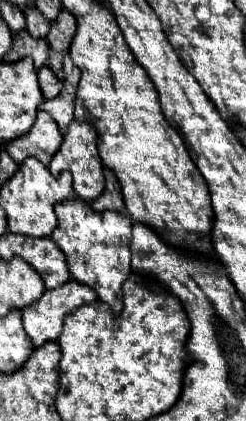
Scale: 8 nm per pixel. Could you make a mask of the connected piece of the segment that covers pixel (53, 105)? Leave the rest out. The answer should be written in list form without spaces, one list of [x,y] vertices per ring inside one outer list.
[[[65,55],[63,57],[63,71],[65,71],[65,81],[63,81],[63,89],[55,99],[43,101],[39,105],[41,111],[47,111],[59,125],[61,133],[67,133],[67,125],[73,121],[73,105],[75,105],[75,91],[77,91],[77,83],[81,77],[79,67],[73,65],[71,57]]]

